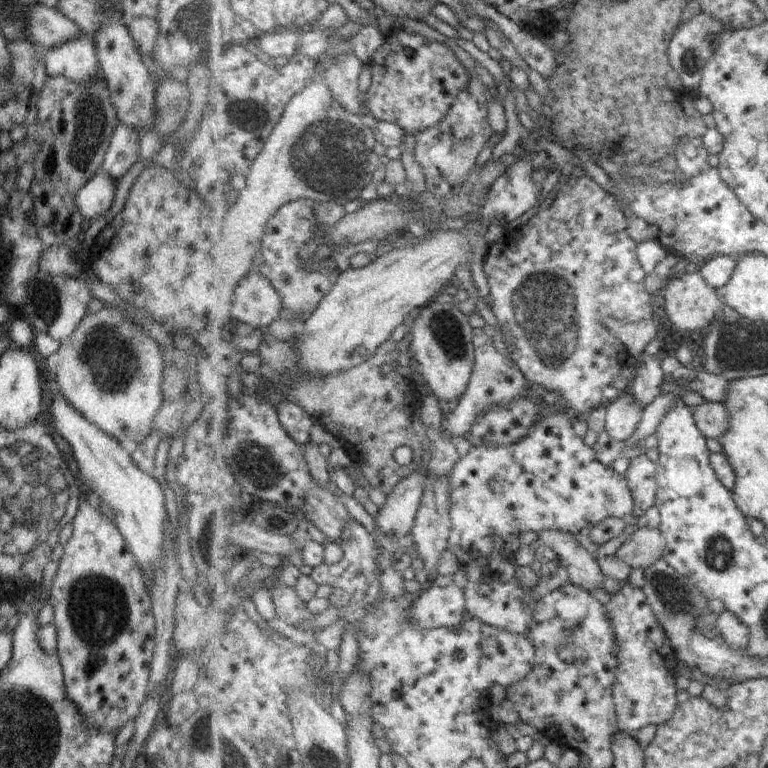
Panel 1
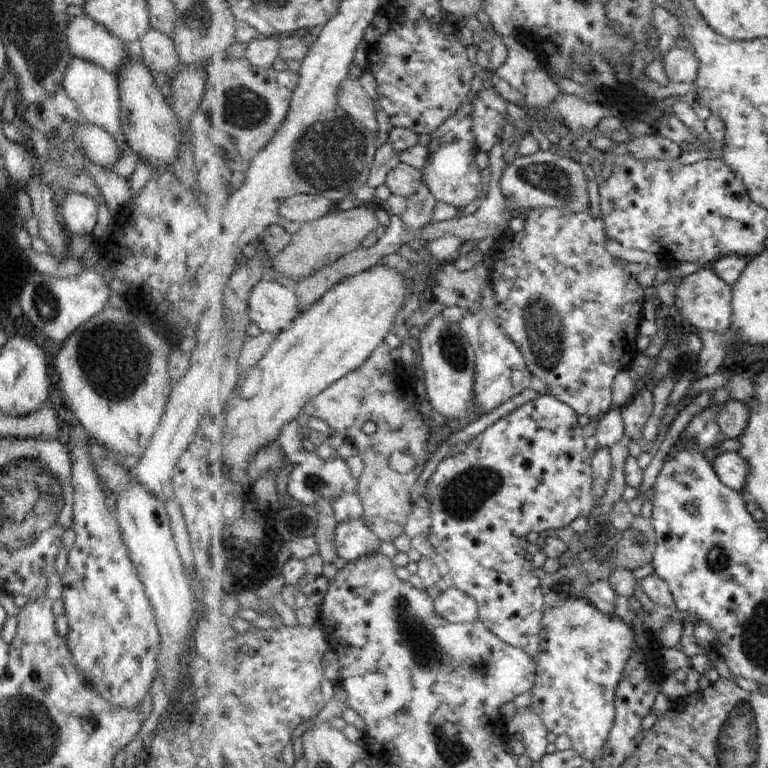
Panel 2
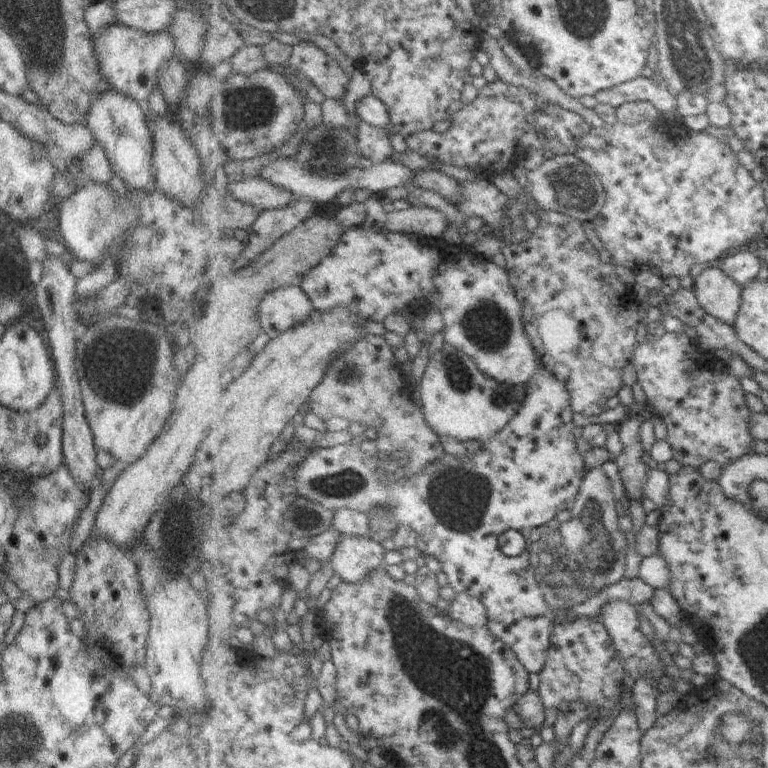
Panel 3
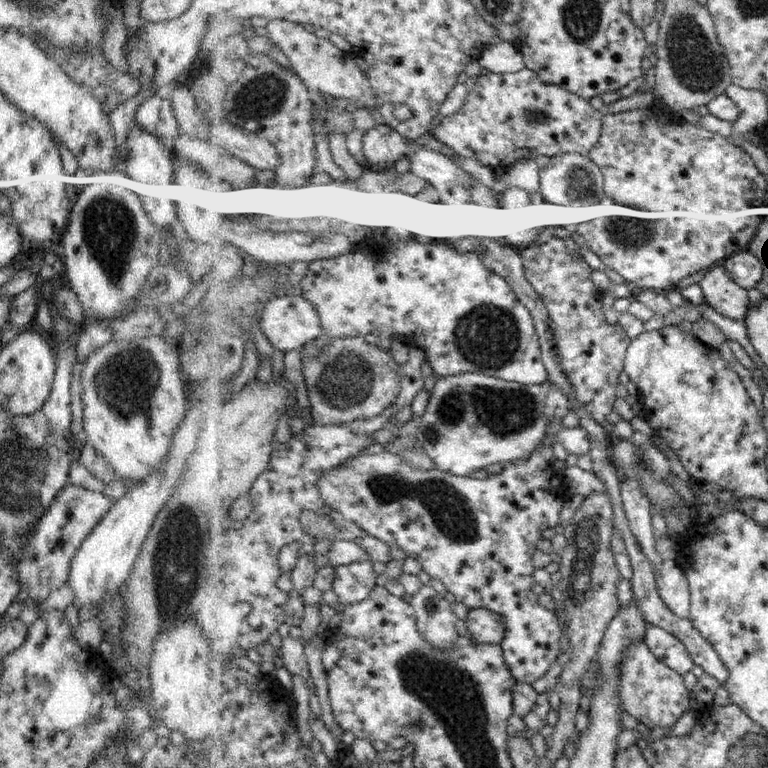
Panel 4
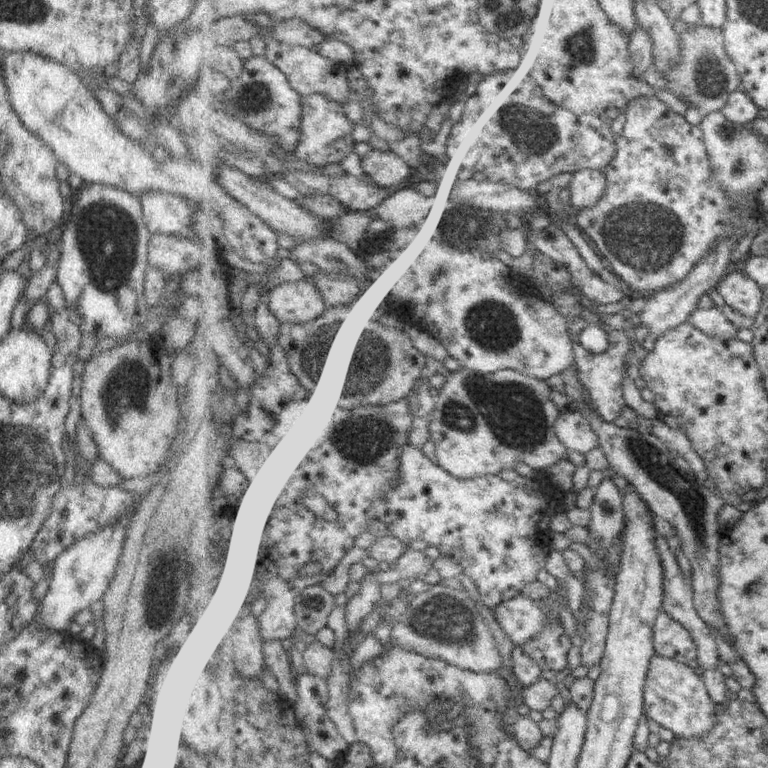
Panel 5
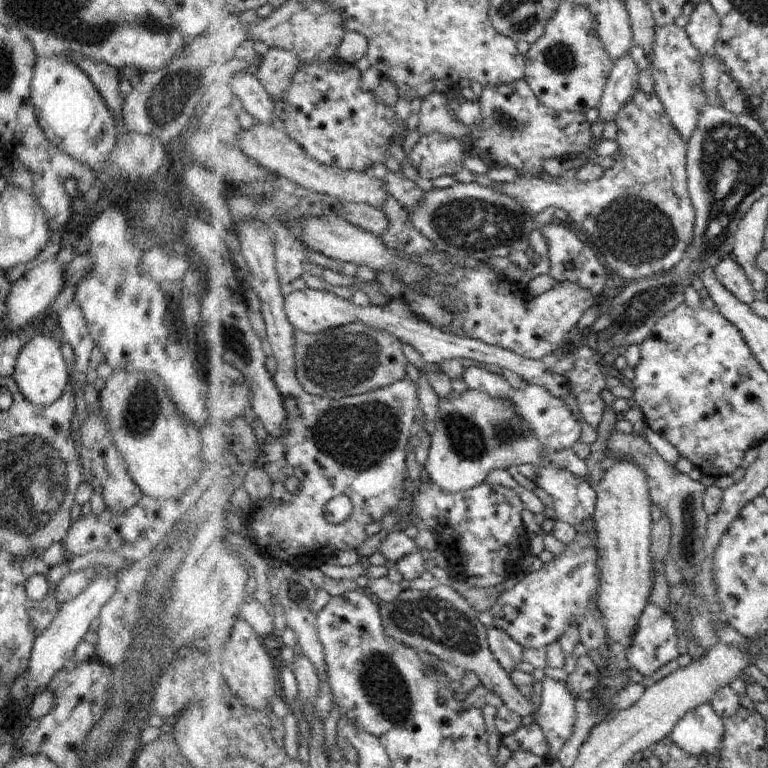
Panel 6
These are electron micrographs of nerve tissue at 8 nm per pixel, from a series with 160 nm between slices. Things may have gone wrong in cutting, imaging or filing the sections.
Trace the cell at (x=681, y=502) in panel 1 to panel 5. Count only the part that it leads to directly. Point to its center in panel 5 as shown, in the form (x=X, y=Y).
(x=767, y=581)

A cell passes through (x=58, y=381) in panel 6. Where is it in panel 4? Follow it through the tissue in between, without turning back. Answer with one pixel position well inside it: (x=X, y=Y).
(x=21, y=377)

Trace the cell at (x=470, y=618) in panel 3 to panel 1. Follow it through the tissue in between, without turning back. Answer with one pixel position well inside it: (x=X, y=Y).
(x=440, y=607)

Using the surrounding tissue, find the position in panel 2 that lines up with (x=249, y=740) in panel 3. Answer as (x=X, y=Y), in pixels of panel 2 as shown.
(x=249, y=740)

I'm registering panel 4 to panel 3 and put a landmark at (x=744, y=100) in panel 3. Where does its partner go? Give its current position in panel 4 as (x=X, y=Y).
(x=744, y=98)

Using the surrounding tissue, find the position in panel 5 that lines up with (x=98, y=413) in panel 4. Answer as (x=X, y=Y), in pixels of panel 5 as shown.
(x=88, y=401)

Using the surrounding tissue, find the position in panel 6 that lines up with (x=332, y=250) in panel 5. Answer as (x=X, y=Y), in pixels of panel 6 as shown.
(x=340, y=254)

